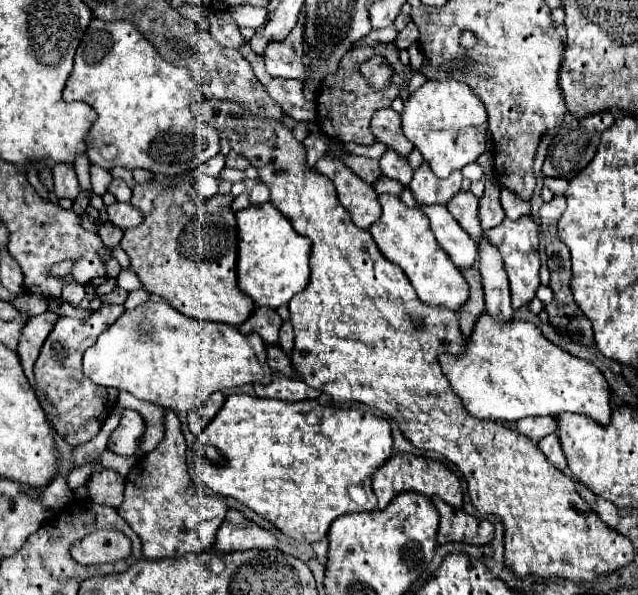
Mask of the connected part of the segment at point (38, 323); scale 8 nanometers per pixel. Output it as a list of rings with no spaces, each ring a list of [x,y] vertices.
[[[43,312],[39,316],[33,316],[27,320],[23,332],[21,332],[21,340],[19,340],[19,358],[25,370],[25,376],[29,380],[29,384],[33,384],[35,374],[33,374],[33,364],[39,356],[39,350],[43,346],[43,342],[47,340],[49,332],[53,330],[55,322],[57,322],[57,314],[55,312]]]

